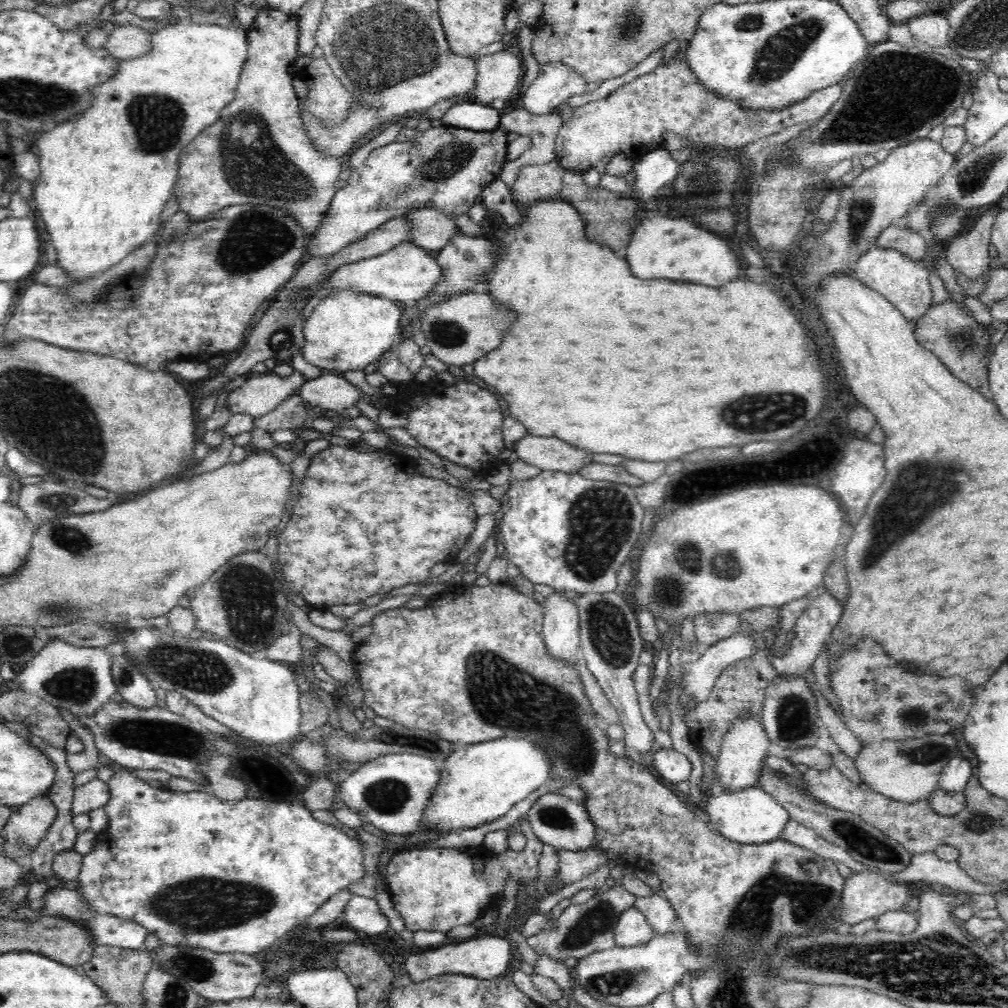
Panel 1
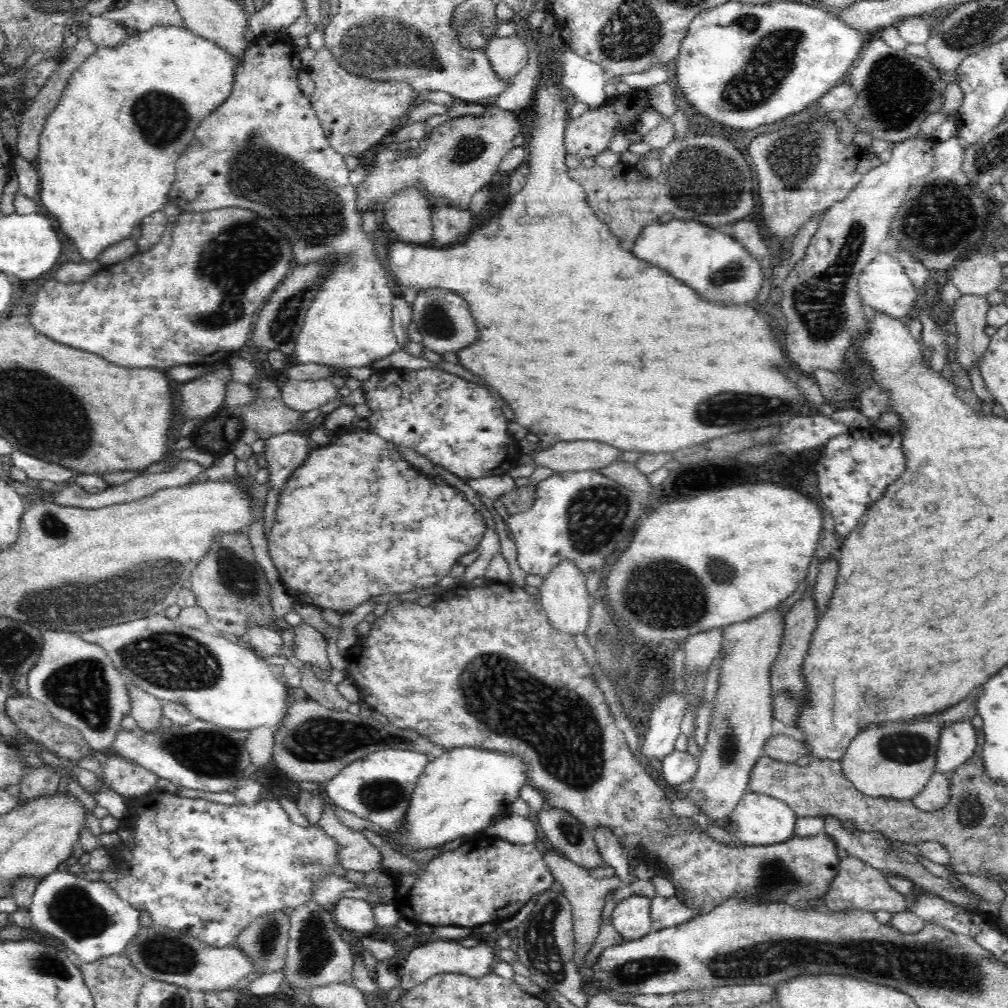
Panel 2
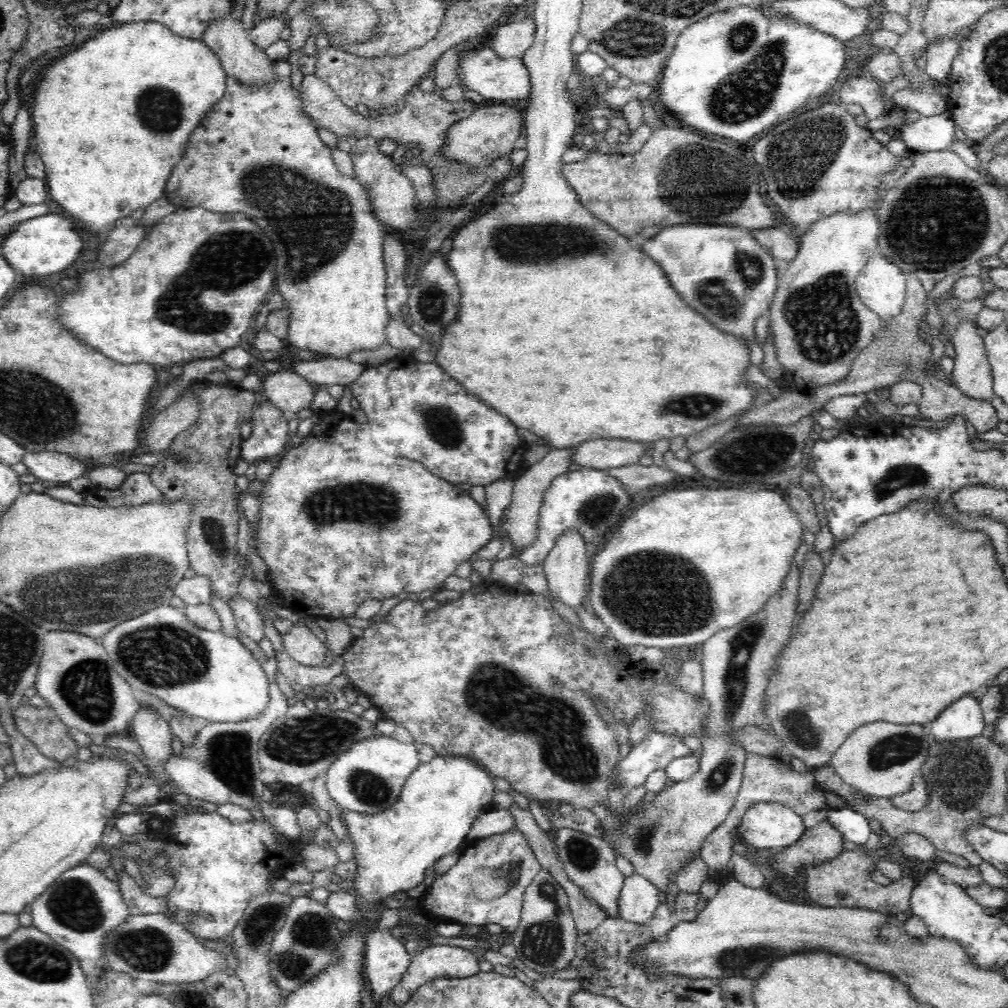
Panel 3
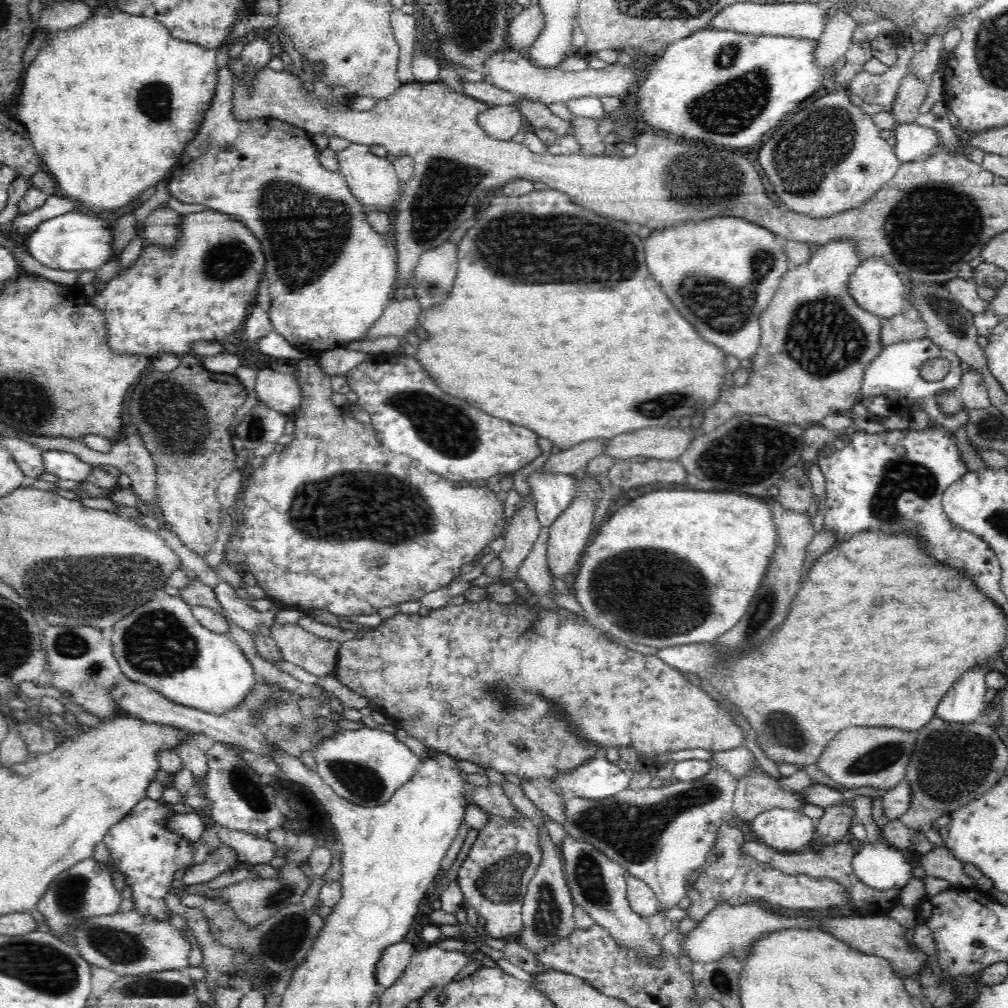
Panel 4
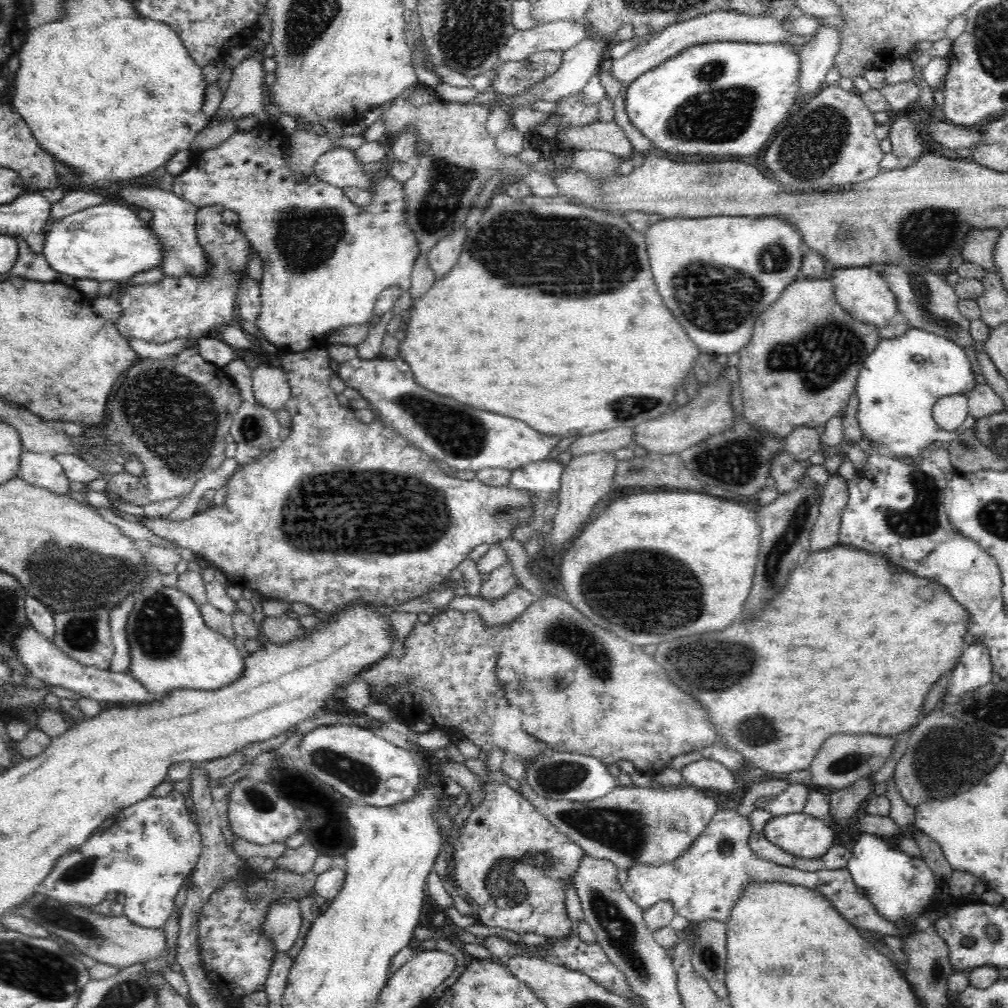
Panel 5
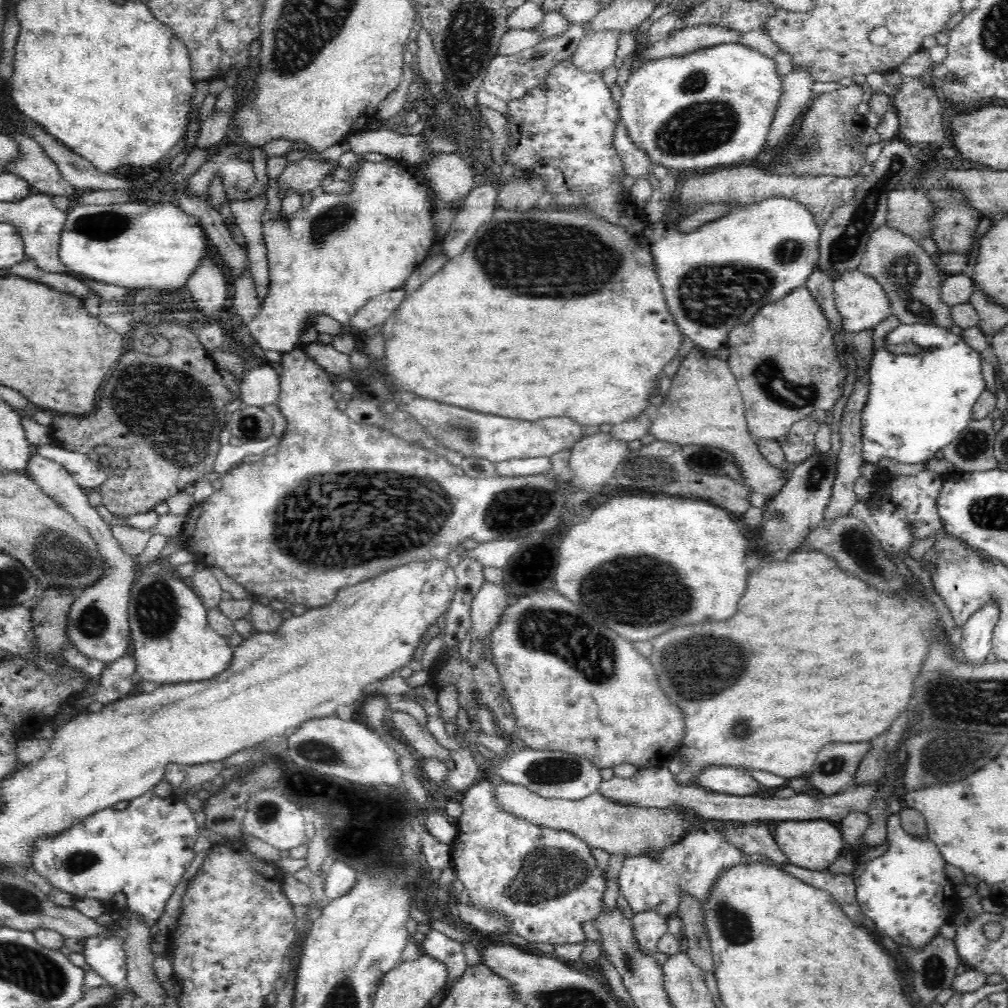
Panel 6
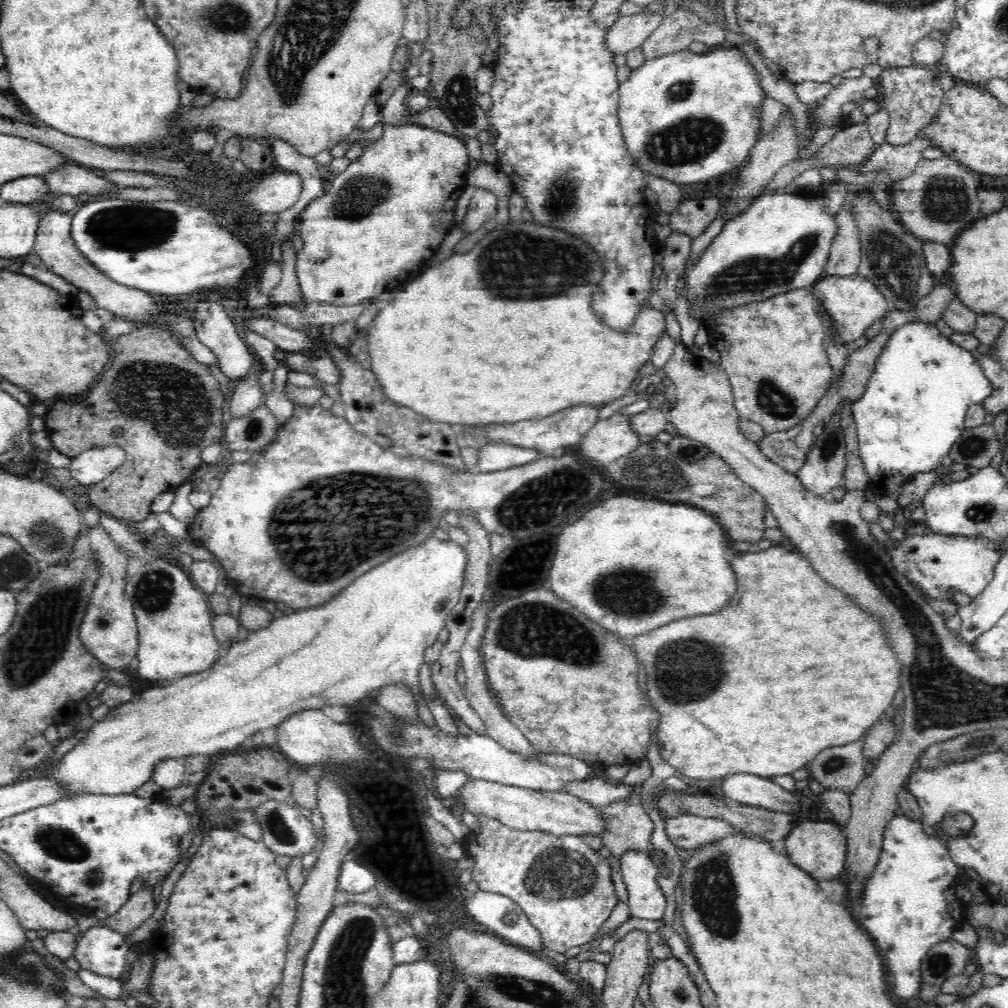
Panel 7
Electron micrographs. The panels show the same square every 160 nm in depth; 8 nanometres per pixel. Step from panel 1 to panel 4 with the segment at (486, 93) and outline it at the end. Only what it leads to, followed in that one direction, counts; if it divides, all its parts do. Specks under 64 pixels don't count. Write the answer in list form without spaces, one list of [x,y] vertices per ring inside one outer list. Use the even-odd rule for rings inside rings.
[[[540,4],[528,6],[516,17],[511,17],[505,49],[525,52],[536,37],[542,34],[544,28],[544,15]]]

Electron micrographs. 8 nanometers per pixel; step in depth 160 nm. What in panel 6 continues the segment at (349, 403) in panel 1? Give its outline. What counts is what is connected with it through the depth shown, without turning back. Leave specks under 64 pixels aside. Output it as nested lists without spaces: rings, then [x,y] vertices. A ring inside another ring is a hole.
[[[264,365],[246,372],[240,382],[237,405],[263,407],[275,404],[280,394],[279,369]]]

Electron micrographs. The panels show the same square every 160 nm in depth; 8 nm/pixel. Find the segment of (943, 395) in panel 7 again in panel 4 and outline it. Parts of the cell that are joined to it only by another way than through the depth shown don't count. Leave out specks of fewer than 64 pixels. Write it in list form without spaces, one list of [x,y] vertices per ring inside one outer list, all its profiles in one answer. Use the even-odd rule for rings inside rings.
[[[928,337],[922,338],[922,340],[906,340],[906,342],[890,344],[866,366],[864,376],[862,376],[862,386],[858,401],[866,406],[867,410],[869,410],[869,418],[874,421],[879,418],[892,416],[893,414],[900,414],[908,418],[911,414],[912,404],[916,404],[917,402],[927,412],[930,418],[929,424],[956,433],[960,427],[966,427],[967,421],[962,416],[959,419],[941,419],[934,396],[940,390],[954,388],[956,390],[957,386],[961,383],[961,376],[963,375],[962,368],[960,367],[961,362],[962,360],[956,356],[956,353],[938,346]],[[934,358],[946,358],[946,360],[950,360],[951,369],[942,380],[928,381],[922,378],[920,368],[922,368],[924,362],[934,360]]]

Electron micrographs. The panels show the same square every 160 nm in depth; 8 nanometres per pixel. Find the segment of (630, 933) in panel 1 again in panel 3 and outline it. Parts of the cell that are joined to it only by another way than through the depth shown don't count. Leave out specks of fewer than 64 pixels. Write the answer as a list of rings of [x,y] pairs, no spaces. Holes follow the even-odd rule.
[[[636,872],[626,877],[618,901],[619,917],[645,925],[659,905],[658,887]]]

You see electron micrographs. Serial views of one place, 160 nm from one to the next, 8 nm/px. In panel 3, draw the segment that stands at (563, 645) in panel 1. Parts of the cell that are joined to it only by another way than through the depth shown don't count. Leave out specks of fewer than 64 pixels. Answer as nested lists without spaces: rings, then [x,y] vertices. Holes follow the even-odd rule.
[[[567,531],[555,543],[554,549],[546,556],[543,564],[551,596],[561,600],[562,604],[578,612],[578,608],[587,607],[587,587],[591,574],[591,560],[586,555],[586,541],[576,531]]]

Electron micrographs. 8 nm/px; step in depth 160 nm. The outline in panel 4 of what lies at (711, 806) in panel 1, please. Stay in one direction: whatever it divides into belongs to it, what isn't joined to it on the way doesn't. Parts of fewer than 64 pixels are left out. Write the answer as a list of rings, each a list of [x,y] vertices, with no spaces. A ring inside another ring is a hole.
[[[772,808],[772,810],[761,812],[751,820],[751,823],[756,838],[780,851],[801,850],[803,846],[812,844],[813,834],[817,827],[816,821],[806,816],[802,811],[783,808]]]

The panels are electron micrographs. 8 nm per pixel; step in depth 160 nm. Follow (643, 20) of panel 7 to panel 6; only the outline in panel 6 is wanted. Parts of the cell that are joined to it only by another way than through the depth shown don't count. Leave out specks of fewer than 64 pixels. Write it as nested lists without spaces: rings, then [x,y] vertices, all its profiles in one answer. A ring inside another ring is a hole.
[[[606,30],[588,33],[578,43],[572,56],[574,67],[582,72],[604,71],[617,58],[620,33]]]

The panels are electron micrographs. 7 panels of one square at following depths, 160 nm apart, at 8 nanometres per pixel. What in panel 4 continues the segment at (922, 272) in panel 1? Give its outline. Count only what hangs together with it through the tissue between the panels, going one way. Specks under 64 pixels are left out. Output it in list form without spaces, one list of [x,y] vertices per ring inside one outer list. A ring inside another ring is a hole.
[[[880,258],[864,260],[850,275],[848,293],[858,306],[882,320],[902,312],[907,280]]]

